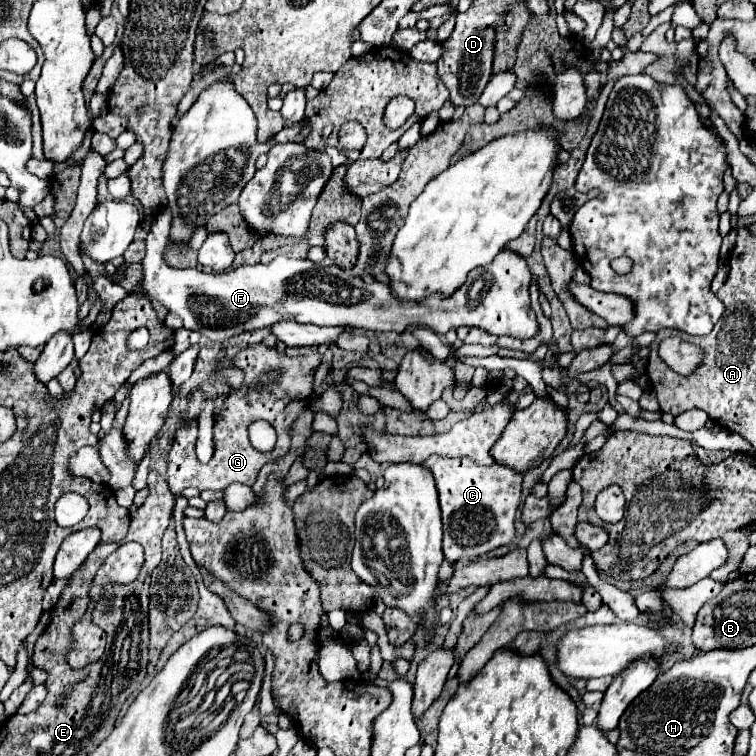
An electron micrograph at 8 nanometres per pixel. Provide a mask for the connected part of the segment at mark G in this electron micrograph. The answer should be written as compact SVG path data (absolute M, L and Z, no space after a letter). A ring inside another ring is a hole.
M256 343L238 351L236 357L230 359L230 363L244 373L244 383L228 393L222 411L216 415L216 421L212 425L214 431L212 459L208 463L200 463L196 457L196 439L198 439L196 421L190 421L188 425L184 425L174 433L166 469L166 483L174 495L178 495L186 487L196 487L200 491L204 489L224 491L232 483L254 485L260 469L266 463L286 455L290 451L290 429L298 419L300 411L308 407L312 395L310 379L314 381L312 371L322 363L322 355L312 353L312 355L290 357L286 353L278 353L272 347L266 347L264 343ZM258 419L268 421L278 433L274 449L268 453L254 449L248 439L248 425Z

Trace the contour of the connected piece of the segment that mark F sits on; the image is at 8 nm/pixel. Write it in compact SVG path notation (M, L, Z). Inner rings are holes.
M166 207L152 221L146 237L146 257L142 261L144 281L136 297L160 301L168 311L182 317L184 327L198 331L212 341L224 341L244 331L270 327L280 319L294 319L312 325L340 325L360 327L370 331L402 333L410 325L430 327L444 335L458 327L478 327L490 335L530 339L540 331L540 323L530 307L528 287L532 281L526 259L516 253L502 251L484 267L468 273L466 283L448 299L430 295L420 303L398 301L386 283L364 283L350 271L324 261L312 263L308 259L276 257L268 265L242 265L226 273L204 273L198 269L172 269L164 263L163 252L170 232L170 209Z

